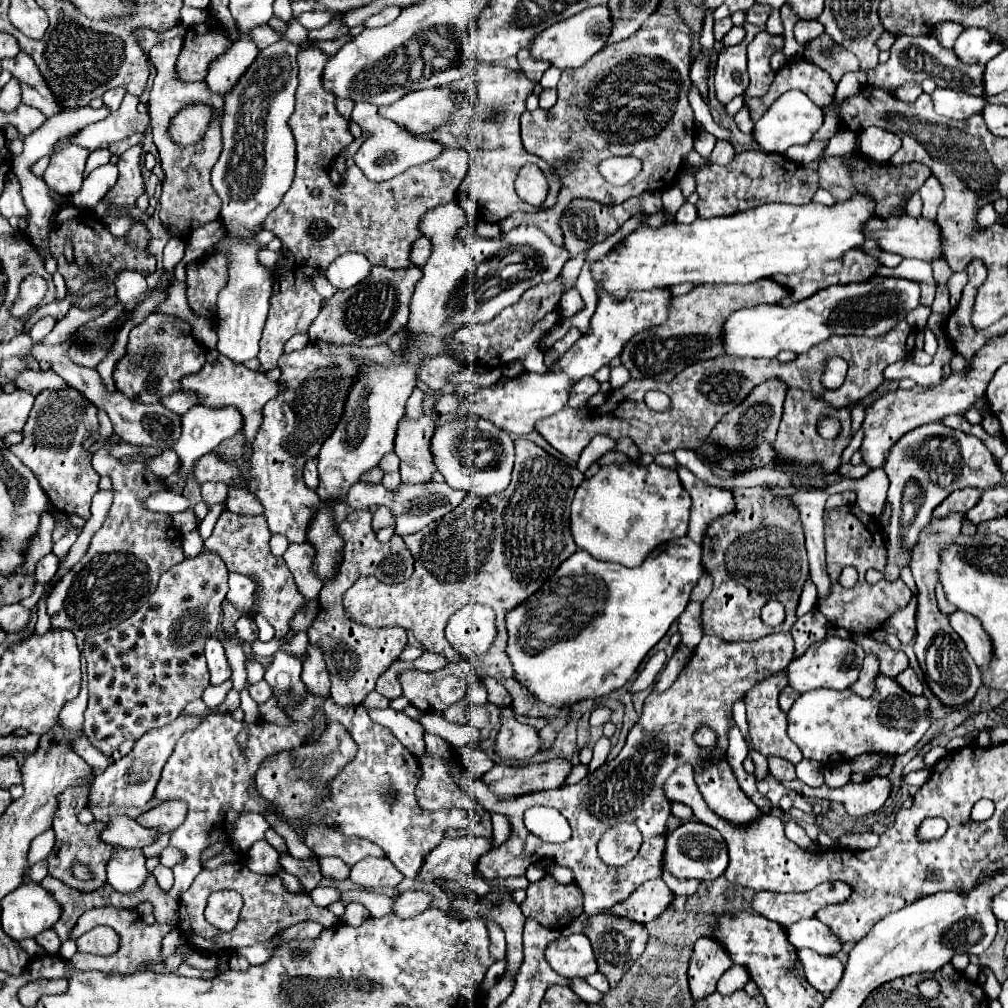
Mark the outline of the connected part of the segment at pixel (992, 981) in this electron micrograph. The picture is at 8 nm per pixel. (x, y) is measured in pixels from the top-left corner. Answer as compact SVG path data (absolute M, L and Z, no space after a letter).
M980 966L980 969L983 970L986 975L986 982L984 984L983 989L987 997L989 997L989 999L991 1000L997 999L1001 992L1001 986L998 980L996 979L991 969L989 969L989 967Z

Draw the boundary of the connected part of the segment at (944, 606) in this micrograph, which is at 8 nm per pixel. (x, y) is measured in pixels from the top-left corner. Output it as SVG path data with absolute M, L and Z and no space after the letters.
M936 585L935 597L937 600L938 608L943 614L949 615L951 611L955 611L955 609L957 609L955 605L951 605L951 603L949 603L949 601L945 599L945 595L943 595L943 589L941 589L941 585Z

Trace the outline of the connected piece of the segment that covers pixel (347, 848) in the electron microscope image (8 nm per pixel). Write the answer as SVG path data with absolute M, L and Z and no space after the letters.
M311 825L305 827L305 833L307 833L305 845L313 849L319 857L329 857L329 855L341 857L349 867L353 867L357 861L365 857L385 857L381 847L377 847L375 843L357 837L343 837L333 827Z

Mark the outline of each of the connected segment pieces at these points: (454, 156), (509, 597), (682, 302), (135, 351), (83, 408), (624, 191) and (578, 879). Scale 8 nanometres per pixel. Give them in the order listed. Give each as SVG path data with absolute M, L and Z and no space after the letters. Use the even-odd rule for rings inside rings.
M313 47L301 49L297 57L299 87L295 95L295 111L289 117L289 129L297 143L297 173L281 205L277 211L271 211L265 221L265 230L273 231L283 241L283 247L277 267L271 269L273 297L257 355L261 361L261 373L277 367L285 341L297 333L307 333L309 325L321 311L323 297L313 289L311 277L325 273L331 261L353 251L363 253L371 265L391 269L413 267L409 261L409 249L419 237L423 237L419 231L421 217L433 207L453 203L457 187L467 175L469 155L461 149L443 149L437 159L411 167L383 183L369 181L357 167L345 169L339 181L333 181L329 167L341 147L353 141L353 135L349 131L349 121L335 109L335 97L323 87L321 73L327 59L329 57L323 51Z
M523 437L515 439L515 469L509 487L501 495L491 495L485 499L465 497L455 511L447 513L439 521L433 521L417 533L405 535L403 541L415 557L415 571L409 581L405 579L401 583L383 585L375 577L361 577L345 593L343 603L347 615L369 627L409 629L427 651L441 653L447 657L447 661L453 661L453 647L447 643L443 631L449 617L457 609L467 603L489 605L499 619L499 627L505 629L505 613L533 595L553 575L553 571L577 551L569 529L569 507L581 481L583 473L579 473L577 467L551 457L541 447Z
M761 279L749 285L697 285L685 295L671 299L669 317L665 323L637 333L621 351L621 363L633 379L671 381L691 363L721 355L721 323L739 309L763 303L779 303L789 291L771 279Z
M153 313L141 325L133 327L129 333L127 349L131 355L121 359L115 366L113 380L115 387L130 399L140 399L143 403L157 403L161 397L177 391L181 375L195 373L205 363L205 347L191 335L191 325L175 315ZM143 351L163 351L161 359L149 367L141 367L141 353ZM135 357L135 359L133 359Z
M65 387L61 391L41 391L23 429L23 441L11 451L33 469L43 491L55 509L67 515L89 519L91 499L97 493L99 475L91 467L91 455L83 449L83 441L99 429L97 407L89 403L77 389Z
M641 27L641 31L633 33L629 39L623 39L621 43L609 43L605 49L601 49L585 67L577 67L577 71L563 71L557 91L559 99L549 110L537 108L533 111L526 110L520 117L521 140L525 149L541 159L545 159L549 165L557 167L559 175L559 195L557 203L551 209L543 209L539 213L529 215L511 215L509 219L503 219L499 223L501 231L507 233L513 227L521 223L533 223L545 231L553 243L563 245L563 233L559 225L559 219L565 209L565 199L581 195L583 199L593 199L605 205L619 205L631 197L637 197L645 191L665 191L669 189L681 169L683 157L693 149L693 137L697 133L693 111L687 101L689 93L689 45L691 39L687 33L671 31L667 27ZM573 151L579 151L581 157L577 163L565 163L565 159L571 157ZM609 157L637 157L643 163L641 173L627 183L625 187L613 187L611 183L605 183L601 173L597 171L599 163Z
M771 633L757 641L727 643L718 637L705 635L694 649L689 663L679 673L677 681L665 693L649 693L643 703L643 715L637 725L627 735L627 743L621 753L595 773L587 775L575 785L557 787L541 793L523 795L511 801L499 801L481 779L473 781L473 791L477 801L493 813L507 817L511 825L511 835L501 847L491 849L481 855L477 861L477 871L485 879L495 877L521 877L525 875L531 863L537 863L545 857L551 857L555 865L567 867L573 871L573 883L581 887L585 913L605 913L615 903L629 897L629 891L639 887L649 879L663 875L661 871L661 853L665 845L665 821L671 815L669 801L663 797L663 783L673 773L675 767L691 763L699 767L707 761L707 755L701 747L695 745L693 733L701 725L709 725L719 735L719 745L713 751L713 757L719 757L727 749L727 729L731 717L731 705L737 699L743 699L745 693L759 683L761 679L783 671L793 659L793 637L791 633ZM533 807L553 807L557 809L571 825L571 839L563 845L545 843L523 825L523 813ZM629 821L639 827L643 833L643 845L639 855L623 867L609 867L597 855L597 841L607 827Z

